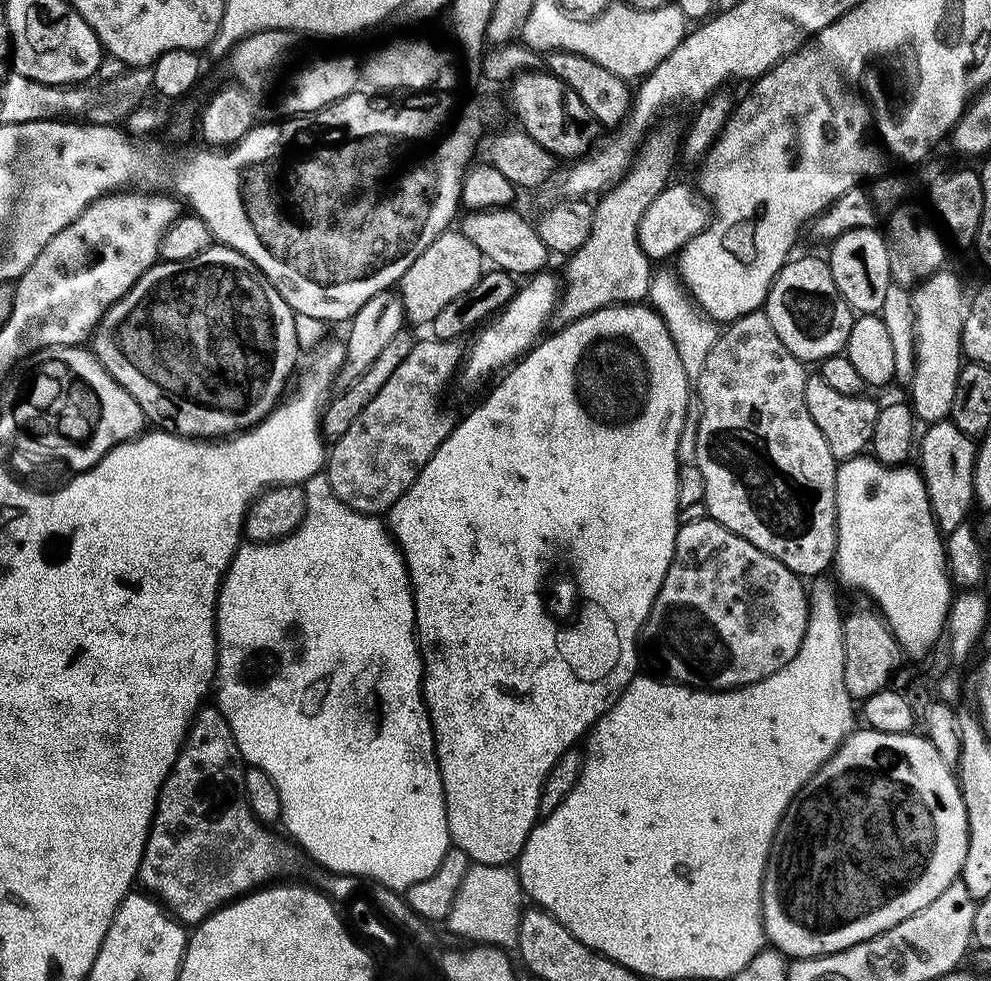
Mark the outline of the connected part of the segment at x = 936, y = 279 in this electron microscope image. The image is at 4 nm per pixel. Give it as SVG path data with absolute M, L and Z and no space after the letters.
M941 270L920 281L911 293L910 301L915 320L915 357L916 365L913 366L913 378L910 385L912 398L910 405L917 421L925 425L937 424L939 420L951 417L954 406L954 390L958 390L958 374L962 367L961 336L966 313L966 296L960 289L960 280L949 270Z

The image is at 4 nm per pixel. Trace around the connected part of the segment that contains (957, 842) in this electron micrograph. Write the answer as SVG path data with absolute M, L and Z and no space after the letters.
M867 726L861 729L861 732L856 730L847 736L833 756L808 779L804 789L784 811L784 817L776 828L776 836L772 839L772 851L768 853L768 864L764 868L760 909L767 943L788 958L828 956L831 952L841 952L850 946L861 944L863 940L881 936L886 930L898 926L898 922L930 906L930 902L934 902L942 890L949 888L958 879L966 862L968 815L962 802L960 782L957 773L942 760L928 736L916 736L912 732L878 732Z

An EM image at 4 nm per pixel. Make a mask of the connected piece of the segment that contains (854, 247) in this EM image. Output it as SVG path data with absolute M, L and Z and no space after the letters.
M874 228L848 230L836 240L831 241L832 253L826 256L831 266L832 276L836 280L842 298L852 306L856 314L876 314L890 285L888 275L888 242L883 231Z

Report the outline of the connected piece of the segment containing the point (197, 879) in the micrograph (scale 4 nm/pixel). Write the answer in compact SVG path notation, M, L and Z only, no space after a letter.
M201 707L196 713L188 737L180 745L178 758L158 794L138 873L139 887L159 900L185 926L200 924L216 909L275 881L280 878L275 876L283 872L296 872L300 868L301 853L291 843L283 844L270 829L263 828L261 817L250 810L244 797L236 740L219 707L208 707Z

